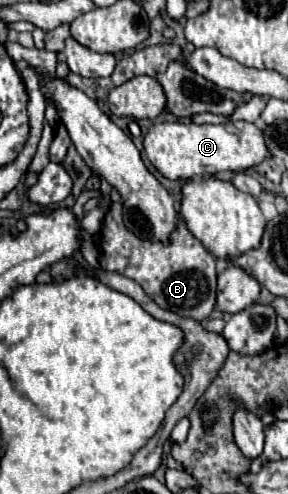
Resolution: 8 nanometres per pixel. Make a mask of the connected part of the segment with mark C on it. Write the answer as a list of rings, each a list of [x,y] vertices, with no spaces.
[[[164,122],[154,124],[146,138],[144,150],[156,170],[168,180],[192,180],[206,178],[216,172],[246,172],[256,168],[260,162],[270,158],[268,146],[264,144],[262,130],[252,122],[224,122],[224,124],[182,124]]]

